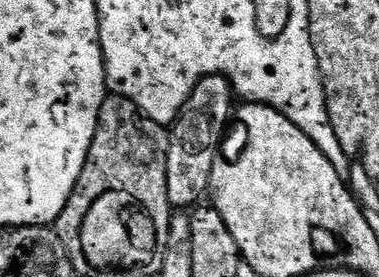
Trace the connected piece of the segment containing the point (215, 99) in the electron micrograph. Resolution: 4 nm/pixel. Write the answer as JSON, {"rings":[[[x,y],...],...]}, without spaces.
{"rings":[[[209,75],[197,83],[196,89],[189,95],[188,101],[183,105],[177,119],[169,128],[169,151],[168,151],[168,199],[171,206],[176,209],[188,209],[195,206],[201,199],[201,195],[209,192],[212,165],[218,158],[218,152],[214,147],[222,139],[222,126],[226,118],[231,118],[234,104],[234,88],[222,75]]]}

